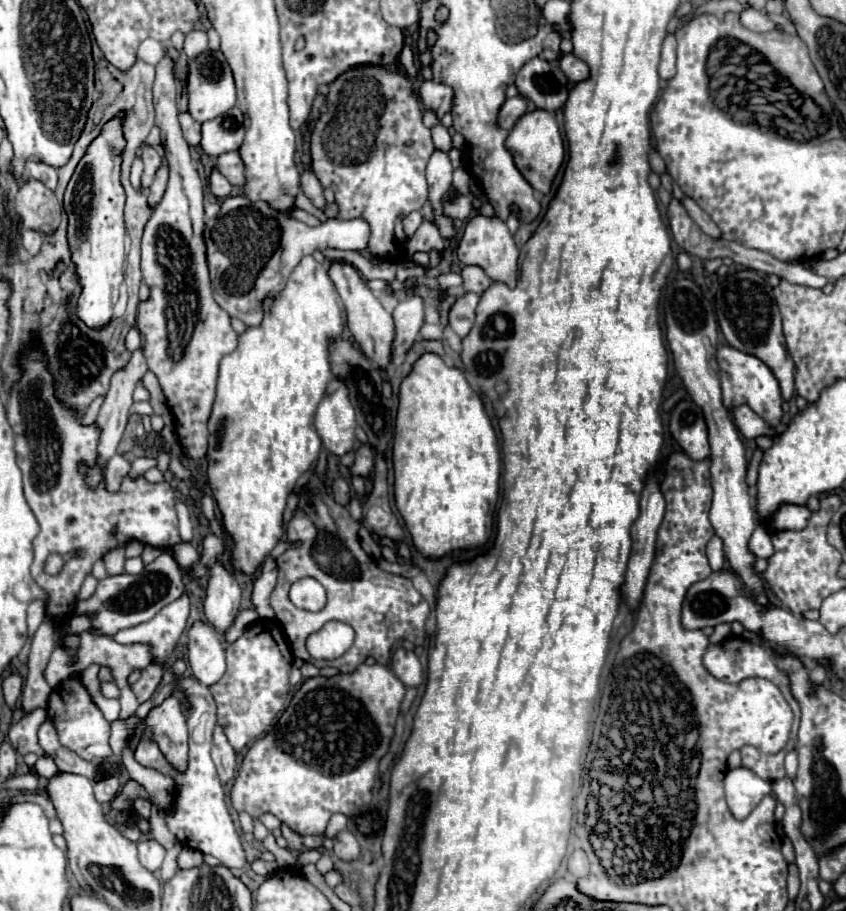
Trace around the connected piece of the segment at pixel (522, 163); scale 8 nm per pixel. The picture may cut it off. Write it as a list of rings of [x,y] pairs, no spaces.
[[[533,110],[533,112],[525,112],[517,124],[513,126],[513,130],[509,132],[507,140],[505,140],[507,150],[513,156],[513,162],[517,166],[517,170],[523,174],[523,178],[541,194],[547,194],[551,190],[551,182],[559,170],[559,166],[563,164],[565,158],[565,150],[563,150],[563,139],[560,133],[558,123],[555,116],[547,110]]]

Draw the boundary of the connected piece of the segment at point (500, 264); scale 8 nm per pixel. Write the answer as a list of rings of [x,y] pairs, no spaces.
[[[473,216],[467,220],[465,230],[461,234],[459,246],[457,246],[457,258],[463,264],[475,264],[481,266],[487,276],[495,282],[503,282],[509,288],[515,288],[517,284],[517,258],[519,258],[519,250],[513,242],[511,232],[507,230],[505,222],[499,216]]]

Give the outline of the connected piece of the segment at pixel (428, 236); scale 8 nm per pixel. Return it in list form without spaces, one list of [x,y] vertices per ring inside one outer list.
[[[423,220],[419,230],[409,238],[409,242],[405,242],[405,248],[403,248],[405,260],[411,260],[413,254],[417,252],[431,252],[431,250],[443,250],[443,238],[431,222]]]

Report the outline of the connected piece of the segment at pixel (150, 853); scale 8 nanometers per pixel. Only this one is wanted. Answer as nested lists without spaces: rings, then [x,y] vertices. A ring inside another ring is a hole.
[[[147,838],[139,842],[139,860],[141,864],[145,864],[145,868],[157,872],[163,864],[163,858],[165,858],[165,848],[157,840]]]

